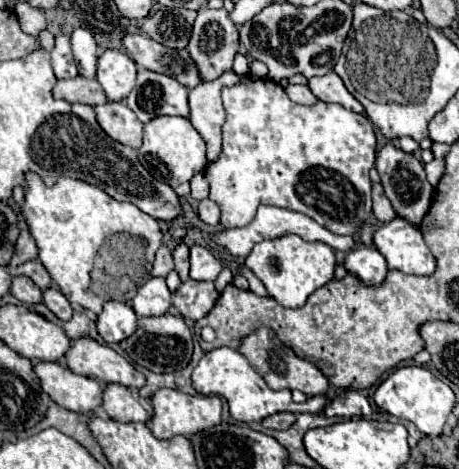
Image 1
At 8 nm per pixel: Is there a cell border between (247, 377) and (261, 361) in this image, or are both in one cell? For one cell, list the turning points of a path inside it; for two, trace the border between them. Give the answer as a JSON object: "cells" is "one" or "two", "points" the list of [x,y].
{"cells":"two","points":[[238,350],[263,377],[269,388],[292,391]]}

